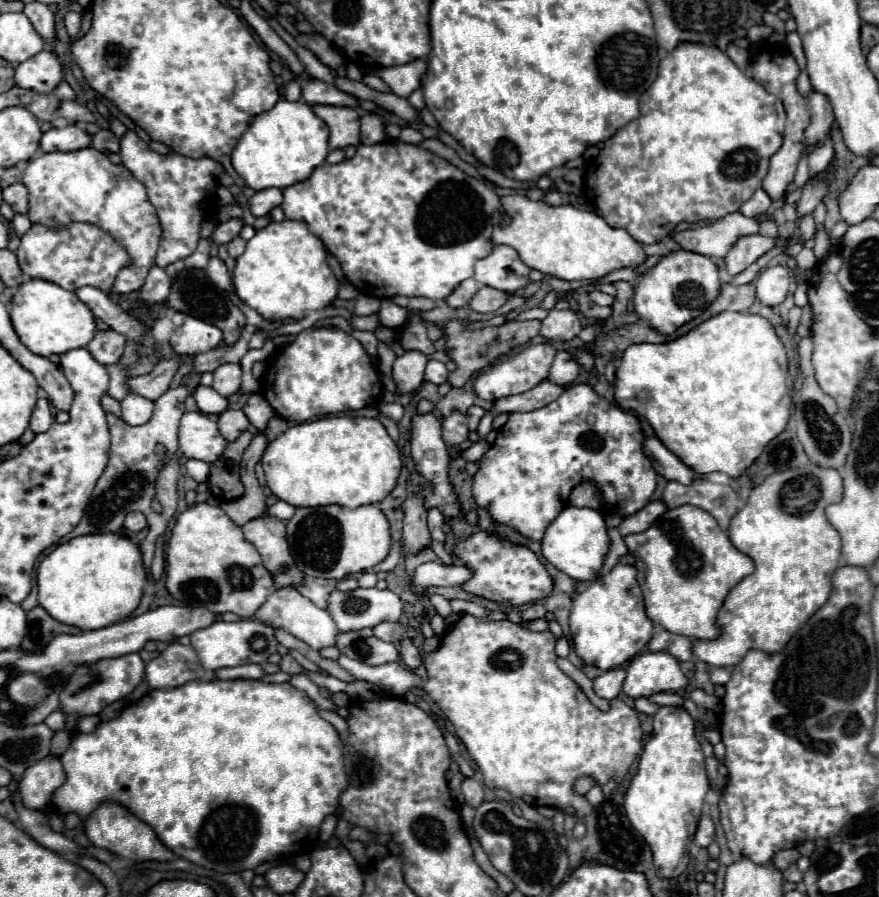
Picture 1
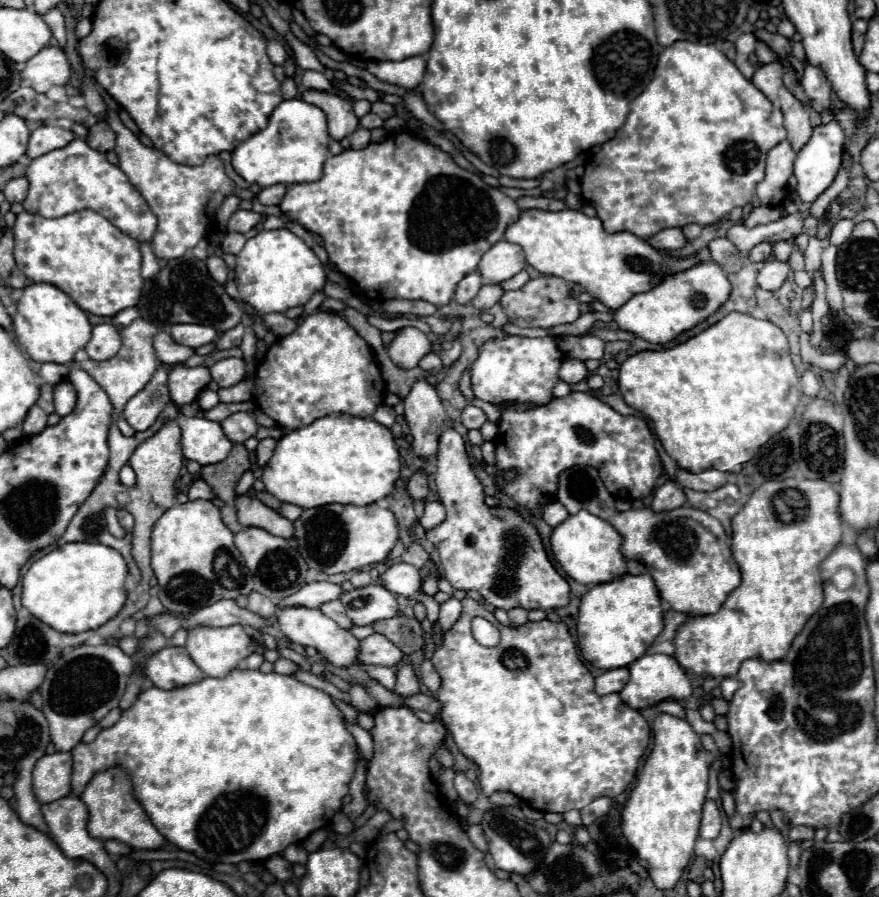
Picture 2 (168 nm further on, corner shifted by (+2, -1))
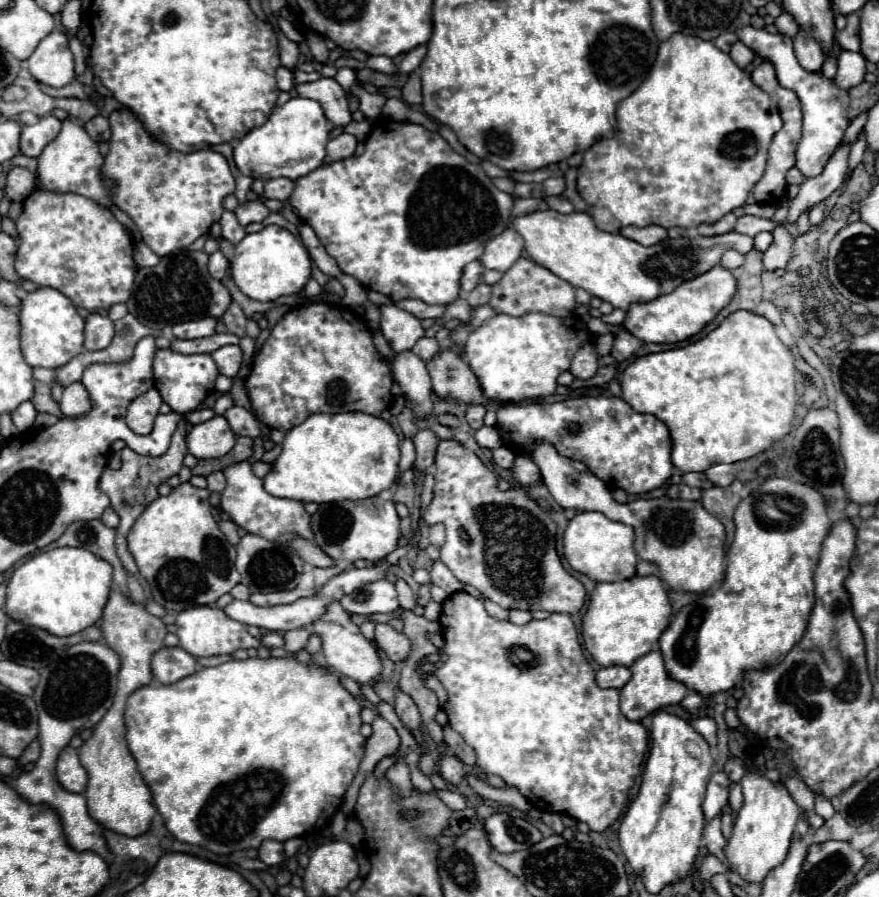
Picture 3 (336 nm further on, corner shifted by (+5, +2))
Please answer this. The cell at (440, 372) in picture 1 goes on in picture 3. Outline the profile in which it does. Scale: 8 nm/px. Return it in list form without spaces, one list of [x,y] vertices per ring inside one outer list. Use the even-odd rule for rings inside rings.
[[[421,337],[413,349],[411,349],[415,355],[419,355],[421,359],[429,361],[431,357],[435,357],[439,353],[439,345],[437,345],[437,339],[435,337]]]

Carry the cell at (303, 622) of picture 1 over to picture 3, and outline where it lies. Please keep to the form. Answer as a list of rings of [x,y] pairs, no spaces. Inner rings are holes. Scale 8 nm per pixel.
[[[337,601],[329,605],[327,613],[319,621],[315,621],[311,629],[313,633],[319,633],[323,639],[323,657],[325,657],[327,667],[335,669],[343,677],[357,681],[359,685],[373,685],[379,679],[383,663],[381,663],[377,647],[369,639],[363,637],[361,629],[351,621],[349,613],[345,613],[345,609],[341,609]]]

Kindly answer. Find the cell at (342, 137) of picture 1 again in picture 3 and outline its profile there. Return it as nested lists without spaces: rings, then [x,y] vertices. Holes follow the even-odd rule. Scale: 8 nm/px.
[[[321,77],[313,83],[303,83],[295,87],[299,97],[309,97],[321,103],[327,119],[337,125],[345,127],[352,121],[352,113],[349,113],[349,101],[347,101],[347,91],[335,81]]]

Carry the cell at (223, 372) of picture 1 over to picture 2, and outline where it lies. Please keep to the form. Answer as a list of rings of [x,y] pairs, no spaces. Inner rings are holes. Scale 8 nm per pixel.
[[[226,358],[216,362],[210,368],[212,380],[220,386],[220,388],[230,388],[234,384],[238,384],[240,380],[244,380],[246,376],[246,362],[240,358]]]

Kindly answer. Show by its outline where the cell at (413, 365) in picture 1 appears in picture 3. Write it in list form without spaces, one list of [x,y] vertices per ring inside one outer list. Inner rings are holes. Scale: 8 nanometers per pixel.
[[[395,303],[381,305],[381,331],[395,353],[411,349],[425,335],[421,321]]]

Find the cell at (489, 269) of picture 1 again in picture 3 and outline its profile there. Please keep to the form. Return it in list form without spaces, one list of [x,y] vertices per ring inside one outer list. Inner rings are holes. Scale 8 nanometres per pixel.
[[[507,227],[501,235],[493,237],[481,255],[481,263],[487,269],[497,269],[497,271],[507,271],[523,251],[523,237],[513,229]]]

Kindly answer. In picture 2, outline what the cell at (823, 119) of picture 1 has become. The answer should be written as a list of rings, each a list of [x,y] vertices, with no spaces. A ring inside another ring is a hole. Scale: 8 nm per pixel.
[[[806,64],[804,66],[804,78],[802,78],[802,88],[806,96],[810,98],[810,106],[820,114],[822,110],[830,108],[832,104],[832,88],[822,74],[820,68]]]

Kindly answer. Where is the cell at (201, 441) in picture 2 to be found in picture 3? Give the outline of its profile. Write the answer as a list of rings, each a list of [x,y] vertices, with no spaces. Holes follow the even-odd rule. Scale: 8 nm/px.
[[[215,415],[213,419],[191,427],[187,433],[189,453],[197,459],[211,459],[227,455],[235,445],[235,433],[229,429],[229,423],[223,415]]]

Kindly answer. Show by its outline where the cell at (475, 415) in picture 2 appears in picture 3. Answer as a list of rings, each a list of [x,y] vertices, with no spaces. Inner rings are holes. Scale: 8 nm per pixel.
[[[471,405],[467,409],[467,423],[473,427],[473,429],[479,429],[483,425],[483,417],[485,417],[485,407],[483,405]]]

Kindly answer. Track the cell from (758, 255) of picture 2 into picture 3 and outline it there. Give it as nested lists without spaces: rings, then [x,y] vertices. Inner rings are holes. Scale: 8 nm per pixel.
[[[553,209],[515,217],[513,227],[525,239],[525,251],[535,263],[547,267],[573,287],[581,287],[593,297],[599,297],[623,311],[627,311],[633,303],[647,303],[671,293],[677,285],[707,273],[719,265],[721,255],[727,249],[737,249],[743,255],[753,249],[753,237],[735,231],[713,237],[665,239],[657,245],[643,247],[619,233],[605,233],[597,229],[587,213],[561,215]]]

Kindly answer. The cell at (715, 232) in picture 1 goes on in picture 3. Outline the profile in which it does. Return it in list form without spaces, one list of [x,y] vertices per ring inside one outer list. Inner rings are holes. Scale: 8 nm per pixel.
[[[631,225],[631,227],[625,227],[625,229],[619,229],[619,233],[627,239],[641,243],[641,245],[655,245],[655,243],[667,239],[667,231],[659,225],[647,225],[647,227],[641,227],[641,229]]]

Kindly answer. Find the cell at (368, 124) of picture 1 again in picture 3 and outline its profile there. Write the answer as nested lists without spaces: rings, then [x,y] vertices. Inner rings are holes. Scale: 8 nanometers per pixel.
[[[341,133],[337,135],[335,139],[329,141],[327,145],[327,157],[325,157],[325,163],[333,163],[333,161],[341,161],[341,159],[347,159],[355,153],[355,145],[357,145],[357,139],[349,133]]]

